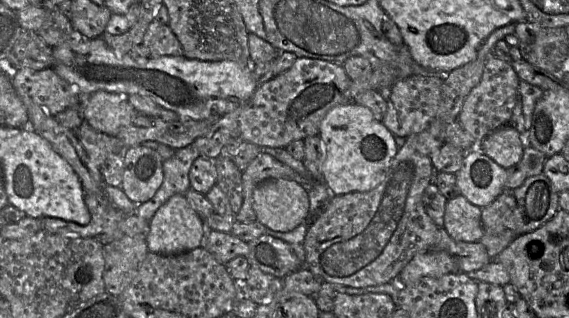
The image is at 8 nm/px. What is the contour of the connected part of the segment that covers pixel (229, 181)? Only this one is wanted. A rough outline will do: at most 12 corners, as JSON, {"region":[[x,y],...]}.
{"region":[[228,155],[212,159],[216,185],[236,215],[243,202],[242,172]]}

